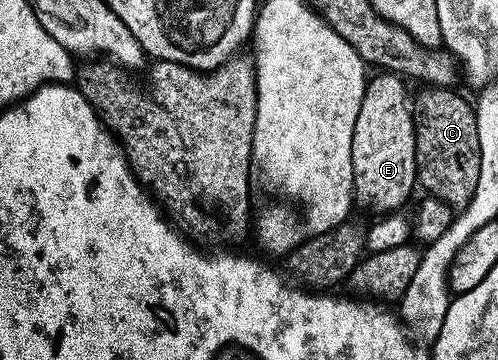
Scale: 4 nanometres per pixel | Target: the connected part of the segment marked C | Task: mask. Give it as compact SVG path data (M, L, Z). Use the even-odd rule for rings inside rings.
M425 86L420 89L422 92L416 93L415 99L412 101L413 125L417 128L417 183L423 189L426 188L430 197L442 200L454 210L466 208L471 202L471 194L475 194L475 186L479 186L479 162L481 161L481 147L479 146L479 134L477 133L477 114L472 103L469 104L463 97L453 88L438 88L436 86Z

